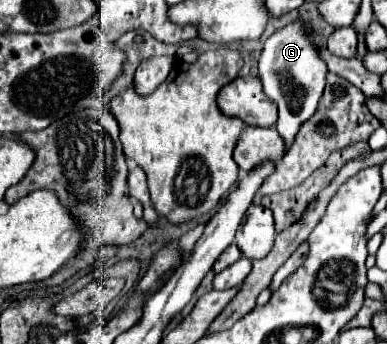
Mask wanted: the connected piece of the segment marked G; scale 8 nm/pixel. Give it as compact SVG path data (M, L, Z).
M297 18L265 40L265 48L259 58L259 78L263 82L263 92L279 106L279 120L275 128L287 146L291 146L301 122L309 120L315 114L319 98L327 84L329 70L319 54L319 42L319 30L313 28L309 20Z

